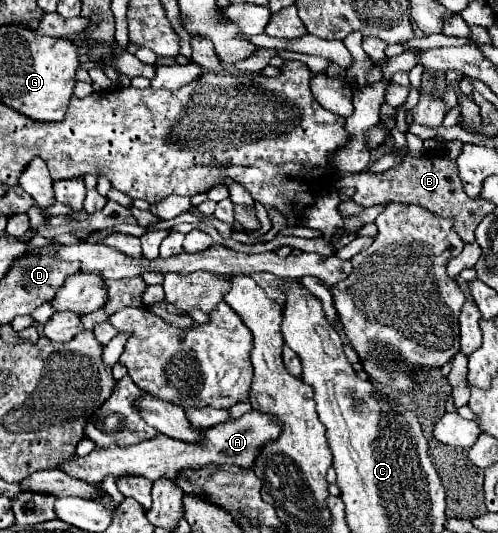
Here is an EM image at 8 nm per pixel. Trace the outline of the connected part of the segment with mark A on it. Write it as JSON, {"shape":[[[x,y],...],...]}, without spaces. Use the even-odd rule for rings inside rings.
{"shape":[[[250,410],[246,412],[240,420],[228,420],[224,424],[200,430],[200,440],[198,442],[184,442],[184,440],[176,440],[170,438],[166,434],[158,434],[156,438],[150,438],[146,442],[140,442],[138,446],[126,446],[126,448],[118,448],[112,446],[110,450],[92,450],[88,456],[84,458],[76,458],[72,462],[62,464],[60,468],[84,482],[102,482],[104,476],[144,476],[148,480],[154,482],[154,478],[160,478],[162,474],[166,474],[166,478],[176,480],[180,474],[188,472],[188,470],[202,470],[208,464],[220,464],[220,466],[238,466],[242,470],[252,470],[260,450],[276,440],[282,432],[282,422],[278,418],[274,418],[272,414],[266,412],[258,412],[258,410]]]}

